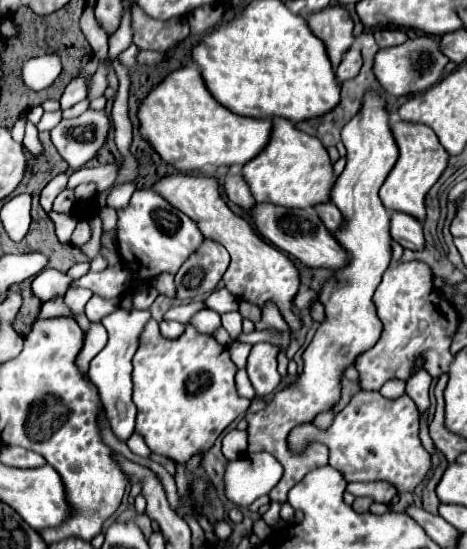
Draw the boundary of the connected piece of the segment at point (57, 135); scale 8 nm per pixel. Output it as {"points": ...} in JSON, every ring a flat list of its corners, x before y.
{"points":[[85,111,75,119,61,119,61,123,51,129,51,141,59,151,59,155,69,163,69,167,79,169,83,163,87,163,97,155,97,151,107,139,109,129,111,129,111,121,105,115,105,111]]}

